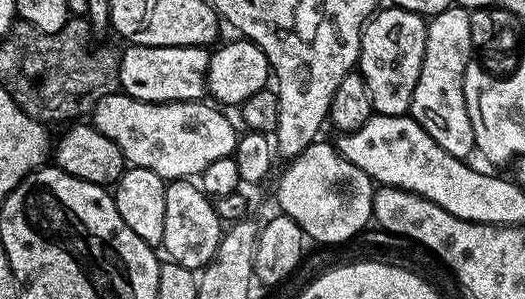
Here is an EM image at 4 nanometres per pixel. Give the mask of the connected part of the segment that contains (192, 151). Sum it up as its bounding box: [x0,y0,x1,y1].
[92,91,240,183]

